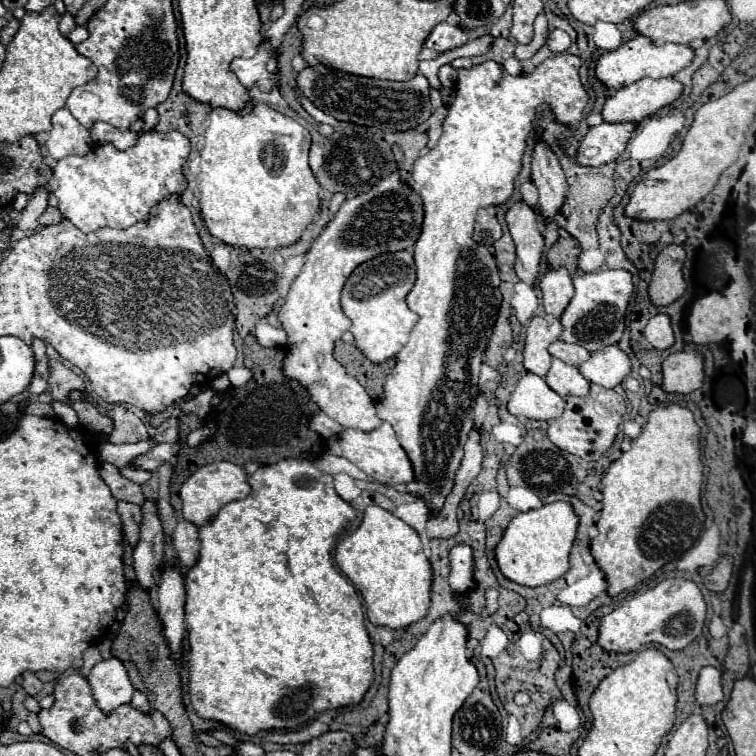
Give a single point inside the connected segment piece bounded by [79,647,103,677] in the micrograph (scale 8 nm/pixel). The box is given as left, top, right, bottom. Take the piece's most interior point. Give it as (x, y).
(92, 655)

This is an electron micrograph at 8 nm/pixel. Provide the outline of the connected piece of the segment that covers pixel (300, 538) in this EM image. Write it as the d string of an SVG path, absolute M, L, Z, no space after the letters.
M281 459L273 465L261 465L253 475L249 475L247 483L251 485L251 493L245 499L227 503L215 515L215 519L211 519L199 529L201 555L195 567L191 567L185 577L185 595L187 595L185 621L187 621L187 639L191 647L189 695L197 715L203 719L221 721L239 733L255 735L267 729L297 729L313 721L321 711L359 703L367 693L369 685L373 683L375 671L373 671L373 645L365 629L363 601L355 591L355 587L349 583L349 579L343 573L339 573L331 561L331 549L335 541L351 519L355 519L357 511L337 495L333 487L333 477L329 473L319 471L311 461L305 459Z

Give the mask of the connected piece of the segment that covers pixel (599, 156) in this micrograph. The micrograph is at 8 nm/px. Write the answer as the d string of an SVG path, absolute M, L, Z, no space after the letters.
M607 123L595 125L587 131L579 145L577 163L599 167L609 161L615 161L623 151L625 145L635 131L635 123Z

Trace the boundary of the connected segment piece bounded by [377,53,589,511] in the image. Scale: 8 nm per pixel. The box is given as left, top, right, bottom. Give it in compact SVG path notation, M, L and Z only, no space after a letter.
M559 53L555 57L545 59L541 65L537 65L537 69L529 75L509 75L501 63L495 61L485 61L481 65L473 65L471 69L459 69L459 77L455 83L455 101L451 103L451 107L447 109L447 117L443 121L443 135L437 143L437 147L433 151L423 153L415 165L413 165L413 189L421 195L423 205L425 205L425 221L421 227L421 235L415 243L415 267L417 267L417 281L415 287L411 289L411 293L407 295L407 305L411 311L415 311L419 315L417 325L411 329L411 337L407 341L407 345L401 349L401 353L397 355L397 365L393 367L393 371L387 375L385 381L385 397L381 403L377 403L377 417L383 421L389 421L393 425L393 429L397 431L397 437L401 441L401 445L405 447L413 469L415 469L415 479L407 485L409 493L419 495L429 507L431 511L437 511L437 507L441 507L441 503L445 503L445 495L449 495L449 491L453 489L453 475L461 463L461 455L463 455L463 445L467 439L467 433L473 429L473 405L475 405L475 395L477 395L477 377L479 377L479 367L483 363L483 353L487 347L487 341L491 337L495 319L497 319L497 311L501 305L501 291L499 291L499 271L495 265L493 255L489 253L489 249L475 249L475 241L473 241L473 223L475 223L475 213L481 207L489 207L489 205L501 205L505 203L511 195L513 195L513 181L521 171L521 157L525 153L525 145L527 145L527 137L533 131L533 121L535 121L535 113L541 105L549 105L555 121L569 127L571 131L577 131L577 125L583 119L583 109L589 101L589 95L585 91L585 87L581 85L579 79L579 67L581 67L581 59L577 55L571 53Z

